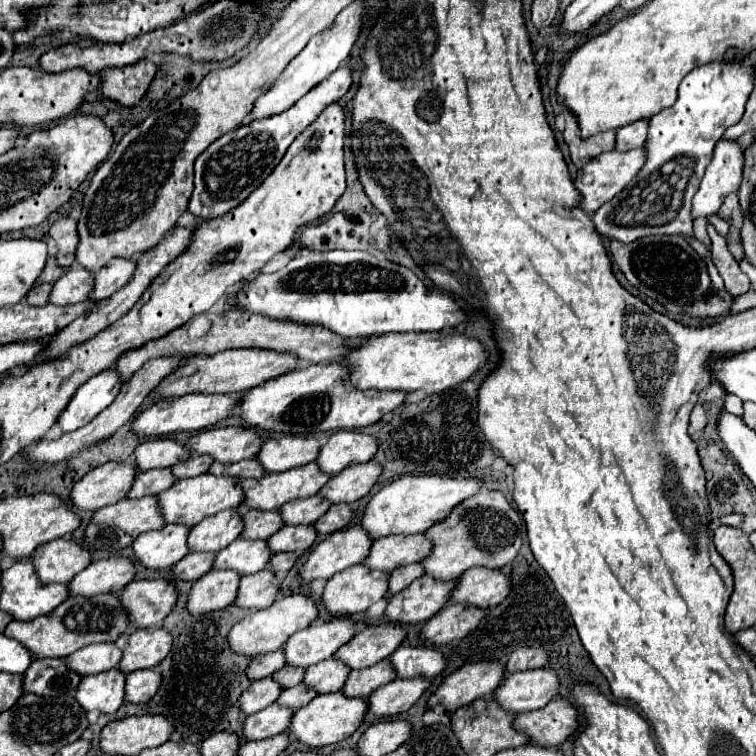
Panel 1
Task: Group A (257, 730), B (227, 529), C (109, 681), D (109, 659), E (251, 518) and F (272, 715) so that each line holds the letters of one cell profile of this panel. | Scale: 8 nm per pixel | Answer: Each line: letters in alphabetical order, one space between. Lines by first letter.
A F
B
C
D
E

